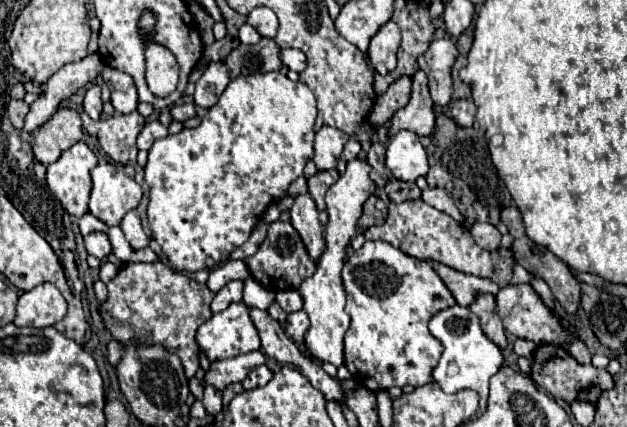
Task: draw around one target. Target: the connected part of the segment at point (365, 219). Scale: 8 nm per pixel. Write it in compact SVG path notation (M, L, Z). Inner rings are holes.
M369 196L363 204L363 216L359 218L361 228L371 228L375 224L383 224L387 218L387 204L379 196Z

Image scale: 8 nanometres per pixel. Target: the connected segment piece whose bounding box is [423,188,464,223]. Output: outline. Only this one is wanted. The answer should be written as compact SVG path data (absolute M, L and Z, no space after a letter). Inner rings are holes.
M427 188L427 190L423 190L423 200L425 200L427 204L431 204L433 208L449 214L453 220L463 223L464 218L459 214L459 208L457 208L455 202L445 194L443 188Z

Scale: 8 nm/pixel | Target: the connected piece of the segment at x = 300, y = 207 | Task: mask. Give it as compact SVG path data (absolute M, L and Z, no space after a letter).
M309 192L299 194L295 198L295 204L291 208L291 224L307 244L311 260L317 260L325 250L325 240L323 240L323 226L317 218L317 206Z

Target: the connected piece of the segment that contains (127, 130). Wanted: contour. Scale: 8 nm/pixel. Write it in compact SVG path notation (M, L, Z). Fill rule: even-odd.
M131 112L127 116L117 114L109 118L101 118L93 122L93 128L97 130L97 138L101 148L109 156L117 156L117 162L131 164L135 169L134 179L141 185L143 197L138 209L141 212L141 223L148 237L152 238L149 221L146 214L146 204L149 202L149 187L144 182L144 170L137 164L137 136L145 126L145 118L139 112Z

